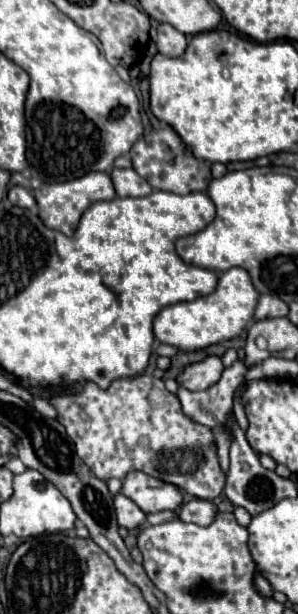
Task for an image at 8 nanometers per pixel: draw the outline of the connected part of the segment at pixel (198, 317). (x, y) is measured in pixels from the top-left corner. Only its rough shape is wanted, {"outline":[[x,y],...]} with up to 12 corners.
{"outline":[[228,269],[208,297],[154,319],[160,343],[204,349],[234,339],[260,295]]}

